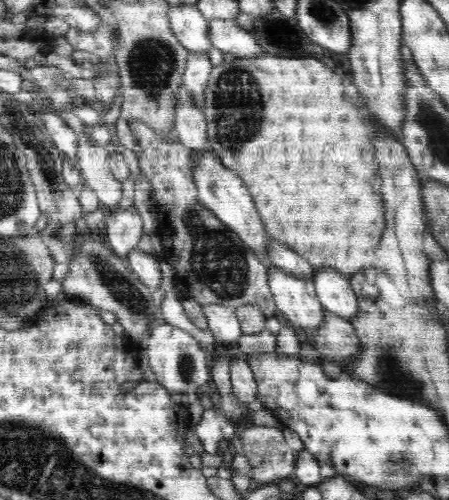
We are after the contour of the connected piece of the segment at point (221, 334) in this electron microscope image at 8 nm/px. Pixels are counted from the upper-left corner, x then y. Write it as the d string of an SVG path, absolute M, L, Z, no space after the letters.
M201 305L205 314L208 330L221 343L236 345L242 329L237 319L235 308L231 305Z

